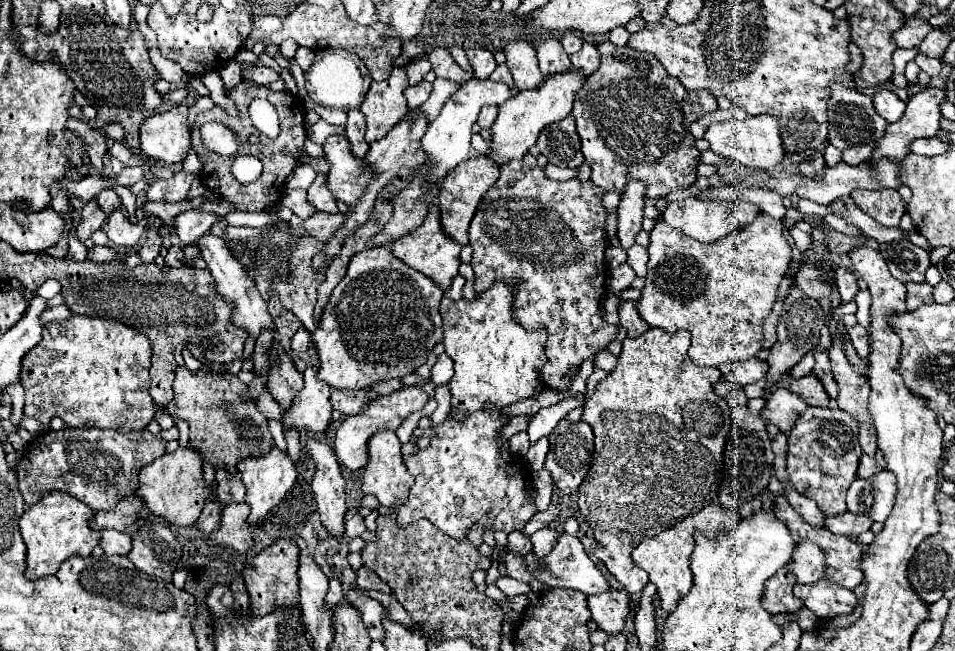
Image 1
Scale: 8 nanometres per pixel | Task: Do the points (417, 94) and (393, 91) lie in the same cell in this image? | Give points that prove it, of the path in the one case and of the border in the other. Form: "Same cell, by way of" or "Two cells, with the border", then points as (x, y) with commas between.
Two cells, with the border (408, 85), (408, 88), (404, 91), (404, 95), (410, 110)

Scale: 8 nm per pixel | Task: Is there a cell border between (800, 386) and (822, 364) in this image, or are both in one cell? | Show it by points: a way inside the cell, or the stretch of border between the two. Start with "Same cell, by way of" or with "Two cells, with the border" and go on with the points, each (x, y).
Two cells, with the border (813, 373), (817, 378), (821, 379), (832, 403)

